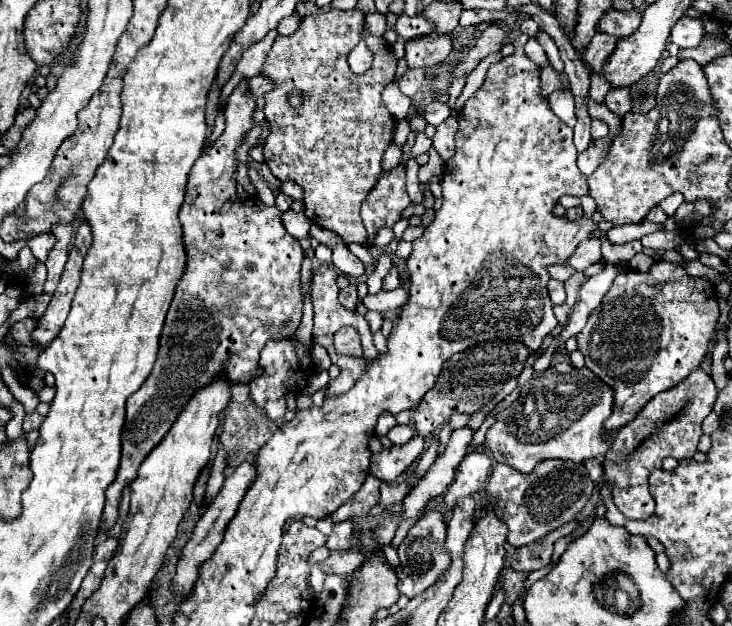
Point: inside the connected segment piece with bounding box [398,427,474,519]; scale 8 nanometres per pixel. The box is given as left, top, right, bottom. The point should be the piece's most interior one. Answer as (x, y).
(436, 482)

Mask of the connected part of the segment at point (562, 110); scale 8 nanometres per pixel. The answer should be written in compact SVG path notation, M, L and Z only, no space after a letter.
M568 87L552 91L550 97L548 97L548 103L550 103L552 113L554 113L564 125L568 125L568 127L574 127L574 125L576 125L574 97L572 97L572 93L570 93Z

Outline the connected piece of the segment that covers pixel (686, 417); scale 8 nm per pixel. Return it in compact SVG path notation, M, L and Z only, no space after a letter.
M696 369L670 391L658 393L638 413L638 417L622 427L612 439L604 461L604 481L614 483L614 503L628 519L648 519L654 511L654 501L648 491L648 475L662 465L664 457L686 459L696 453L702 435L702 421L712 411L716 401L716 385L704 369Z

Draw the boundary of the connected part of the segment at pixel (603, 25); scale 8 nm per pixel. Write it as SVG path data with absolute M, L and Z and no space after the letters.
M610 9L608 13L602 15L600 23L596 25L596 31L598 33L606 33L606 35L612 35L616 39L624 39L628 35L632 35L638 25L640 25L640 11L634 9L630 13L622 13L622 11L616 11L616 9Z

